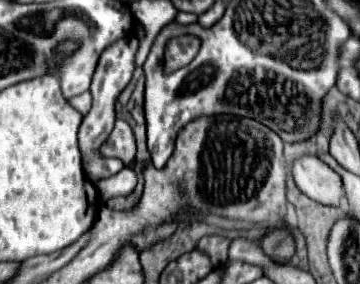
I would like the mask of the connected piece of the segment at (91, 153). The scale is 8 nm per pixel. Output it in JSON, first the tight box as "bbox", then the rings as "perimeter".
{"bbox":[79,36,139,180],"perimeter":[[[125,36],[125,38],[119,38],[117,42],[113,42],[109,48],[105,48],[107,52],[101,54],[99,58],[99,66],[95,70],[95,76],[92,78],[90,85],[90,92],[92,95],[92,107],[89,110],[89,114],[85,114],[83,122],[81,122],[81,128],[79,128],[79,148],[81,148],[81,154],[83,154],[83,164],[85,164],[85,170],[95,178],[95,180],[101,180],[101,178],[109,178],[109,176],[115,176],[125,164],[117,158],[101,158],[97,148],[103,144],[103,140],[111,134],[111,128],[115,124],[115,102],[117,102],[117,96],[123,92],[123,88],[129,84],[129,80],[133,78],[133,70],[135,70],[135,54],[137,54],[137,46],[139,46],[139,40],[133,38],[133,36]]]}

